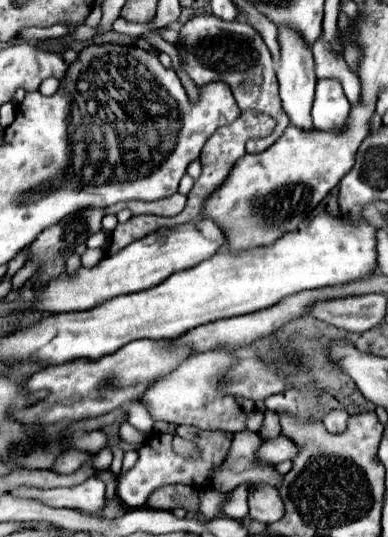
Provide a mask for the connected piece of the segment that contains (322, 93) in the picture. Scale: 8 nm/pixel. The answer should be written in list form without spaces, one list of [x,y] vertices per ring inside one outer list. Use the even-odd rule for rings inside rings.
[[[317,80],[315,102],[311,110],[313,126],[319,130],[341,128],[349,116],[349,100],[337,80]]]

